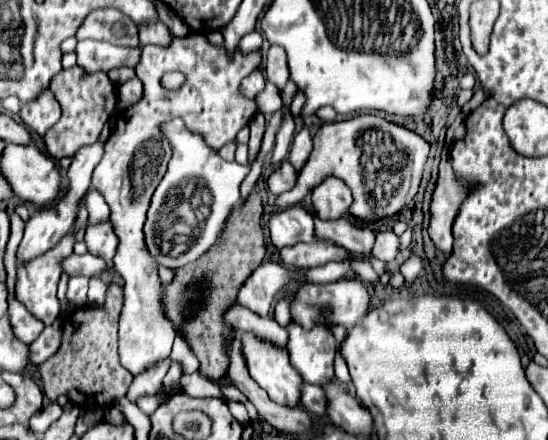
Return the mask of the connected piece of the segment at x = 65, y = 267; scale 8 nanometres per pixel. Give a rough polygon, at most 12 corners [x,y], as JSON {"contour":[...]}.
{"contour":[[86,253],[62,259],[66,275],[100,275],[106,261]]}

